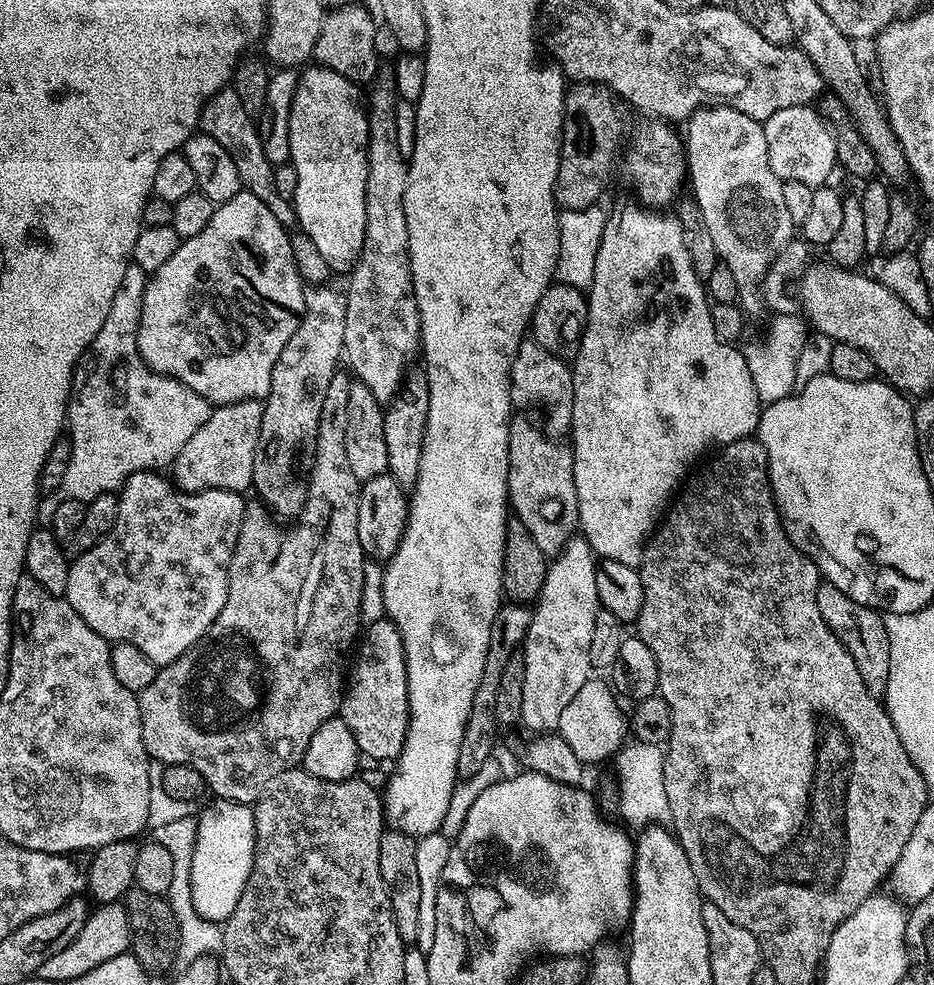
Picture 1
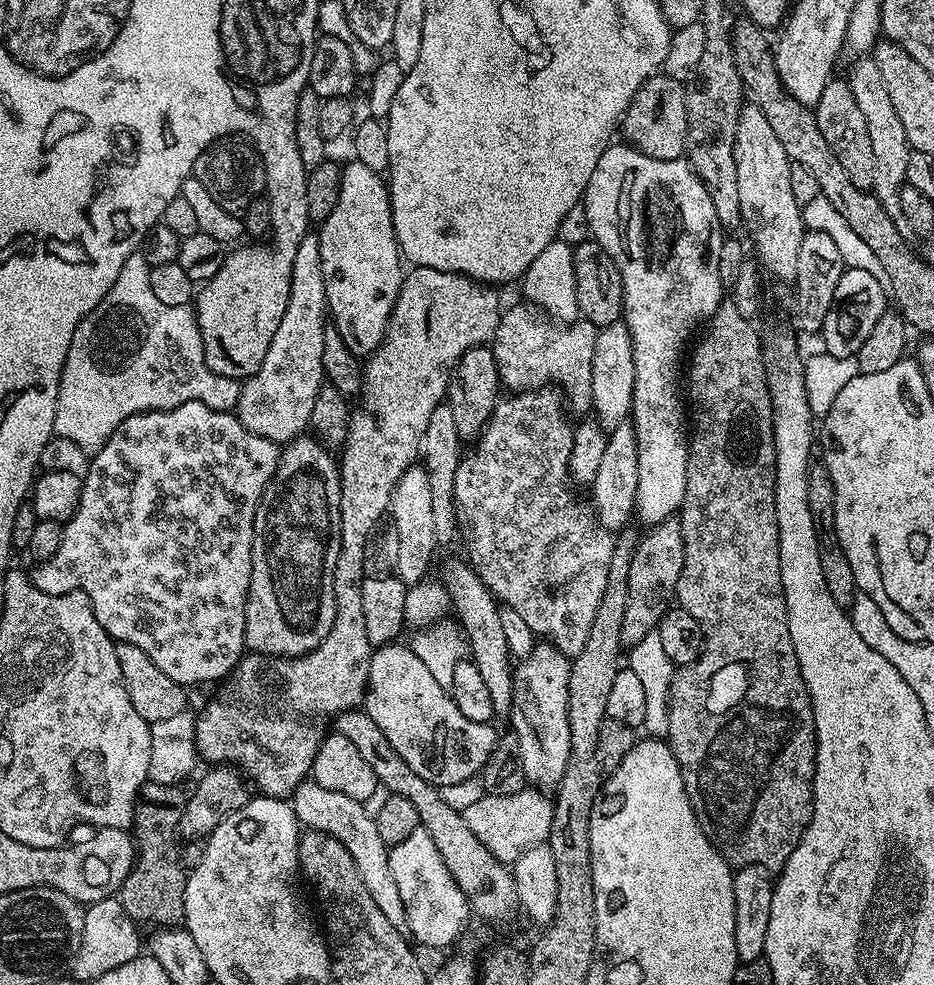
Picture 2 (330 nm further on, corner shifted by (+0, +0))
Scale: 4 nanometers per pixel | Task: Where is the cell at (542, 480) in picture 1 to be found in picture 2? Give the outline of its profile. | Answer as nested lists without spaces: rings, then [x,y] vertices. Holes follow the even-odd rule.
[[[519,303],[501,311],[498,330],[490,341],[501,385],[512,394],[555,386],[565,401],[570,402],[571,411],[576,411],[577,417],[587,417],[592,412],[594,398],[594,342],[597,328],[583,318],[571,324],[553,322],[531,304]]]

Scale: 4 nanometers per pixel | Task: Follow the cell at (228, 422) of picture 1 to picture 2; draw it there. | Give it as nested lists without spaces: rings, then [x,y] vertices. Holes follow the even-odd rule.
[[[309,234],[298,242],[298,254],[294,254],[290,274],[290,302],[286,302],[286,314],[282,314],[282,322],[278,322],[270,350],[266,350],[262,366],[240,386],[234,415],[246,430],[283,446],[311,425],[314,398],[318,398],[320,385],[326,380],[322,366],[322,334],[328,315],[320,238]]]

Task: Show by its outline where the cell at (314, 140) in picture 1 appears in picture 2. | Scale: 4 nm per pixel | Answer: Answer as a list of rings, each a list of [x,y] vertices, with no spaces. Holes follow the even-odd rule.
[[[349,160],[349,164],[345,163],[340,173],[338,202],[319,225],[318,235],[331,323],[336,325],[338,334],[342,334],[342,342],[350,346],[354,355],[367,358],[380,347],[388,332],[388,323],[392,317],[394,302],[398,298],[398,290],[404,281],[405,269],[400,268],[402,253],[400,245],[396,243],[389,185],[380,181],[381,173],[364,166],[360,160]]]

